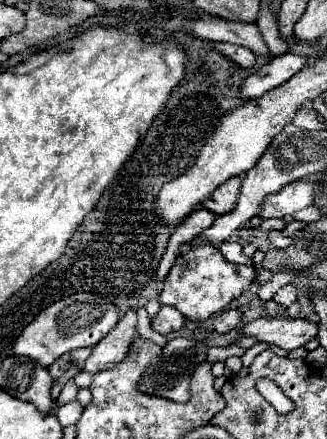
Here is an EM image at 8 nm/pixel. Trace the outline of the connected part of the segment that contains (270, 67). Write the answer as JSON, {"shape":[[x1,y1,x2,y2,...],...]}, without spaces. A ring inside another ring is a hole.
{"shape":[[285,53,281,57,273,57,273,61,269,61,255,75,245,79,245,83,241,87,243,99,261,97,263,93,275,89,277,85,289,81,297,71,301,71,307,65,307,61,309,61,307,55,295,55,295,53]]}

